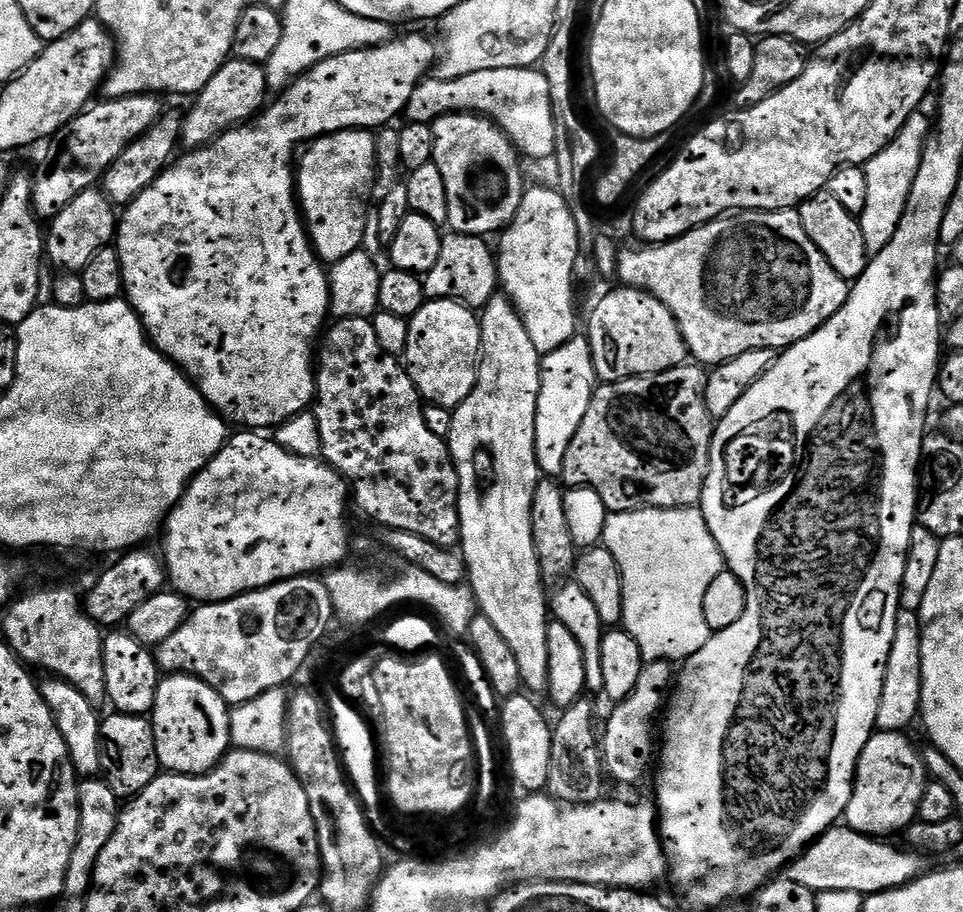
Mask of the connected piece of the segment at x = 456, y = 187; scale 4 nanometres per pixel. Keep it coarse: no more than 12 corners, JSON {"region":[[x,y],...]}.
{"region":[[486,115],[431,123],[453,232],[518,214],[522,156]]}

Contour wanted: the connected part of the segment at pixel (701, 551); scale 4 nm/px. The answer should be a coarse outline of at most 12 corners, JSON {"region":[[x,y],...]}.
{"region":[[699,507],[605,518],[623,631],[697,652],[725,571]]}

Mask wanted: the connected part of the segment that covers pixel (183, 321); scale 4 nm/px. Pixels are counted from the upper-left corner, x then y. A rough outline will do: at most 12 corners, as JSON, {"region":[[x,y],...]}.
{"region":[[424,36],[343,52],[123,209],[123,295],[229,425],[316,399],[294,157],[391,125]]}

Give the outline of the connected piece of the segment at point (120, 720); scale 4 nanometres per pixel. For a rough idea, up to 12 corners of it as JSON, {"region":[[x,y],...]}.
{"region":[[148,716],[100,722],[100,771],[118,798],[161,775]]}

